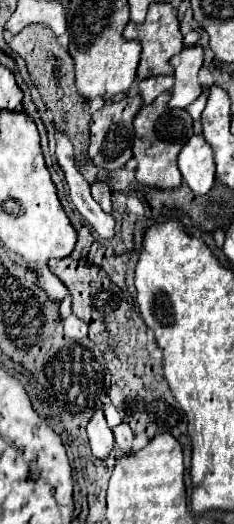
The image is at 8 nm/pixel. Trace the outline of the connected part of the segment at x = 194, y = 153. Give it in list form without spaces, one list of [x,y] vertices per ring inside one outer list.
[[[192,135],[178,155],[178,169],[194,195],[206,195],[214,183],[214,157],[202,135]]]

